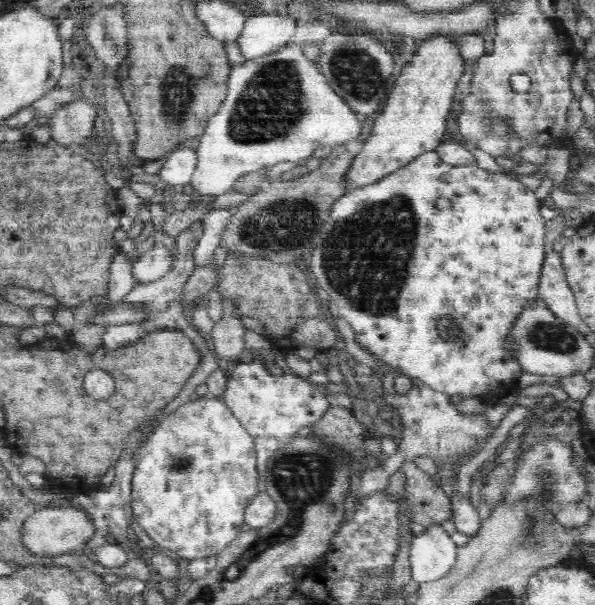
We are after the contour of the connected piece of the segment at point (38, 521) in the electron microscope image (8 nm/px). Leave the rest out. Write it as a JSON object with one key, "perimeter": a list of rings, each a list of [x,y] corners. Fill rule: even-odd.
{"perimeter":[[[74,505],[66,508],[37,509],[23,525],[23,543],[30,552],[40,556],[56,556],[78,550],[95,534],[96,524],[92,522],[91,516],[86,516],[82,510],[76,510]]]}

